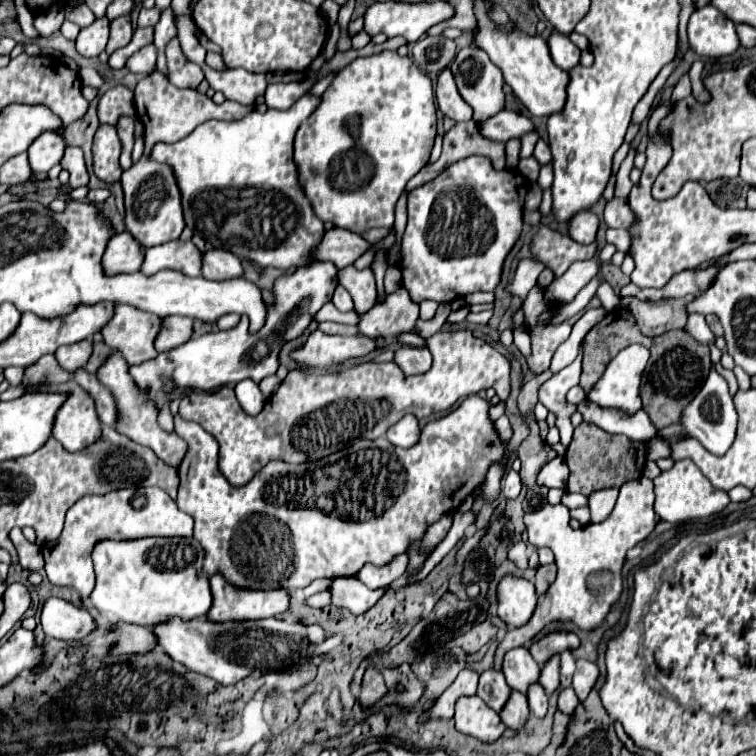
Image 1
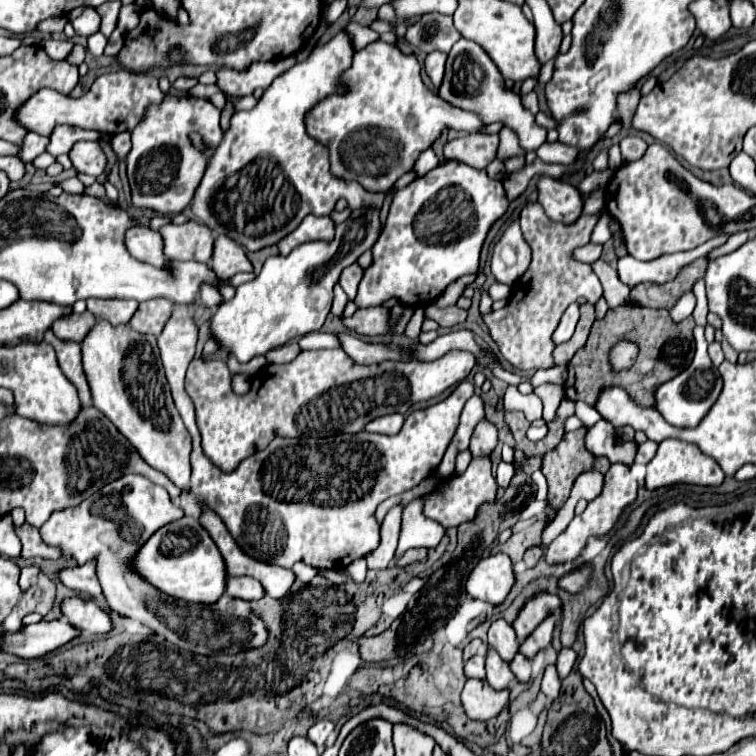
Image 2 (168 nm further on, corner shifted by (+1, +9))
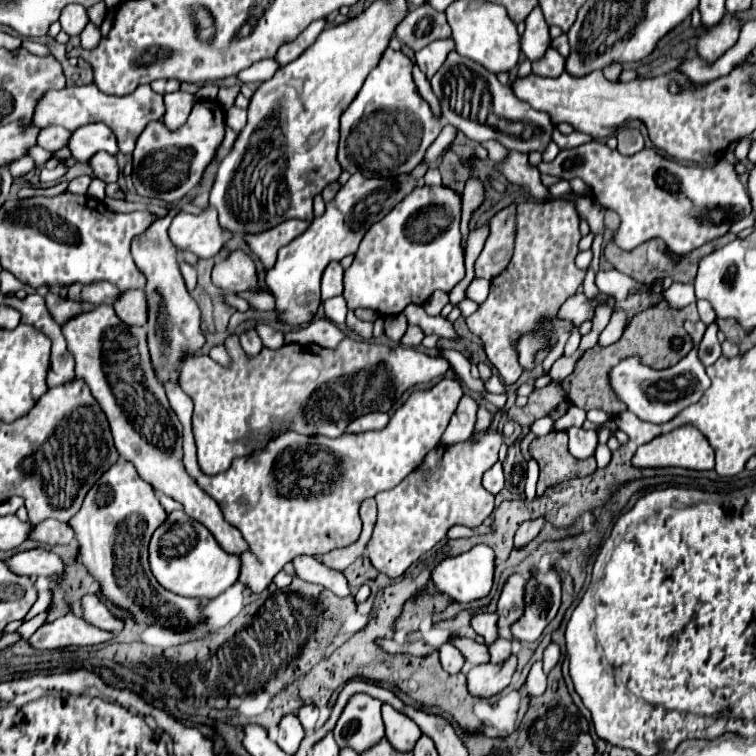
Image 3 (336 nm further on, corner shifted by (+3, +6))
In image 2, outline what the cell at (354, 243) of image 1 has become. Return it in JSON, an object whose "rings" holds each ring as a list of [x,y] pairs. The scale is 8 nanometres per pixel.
{"rings":[[[306,216],[304,222],[298,226],[298,230],[294,230],[294,234],[290,234],[290,238],[284,238],[278,248],[280,254],[286,256],[290,254],[296,246],[306,244],[306,242],[314,242],[314,240],[326,240],[332,242],[334,240],[334,228],[336,222],[330,216]]]}

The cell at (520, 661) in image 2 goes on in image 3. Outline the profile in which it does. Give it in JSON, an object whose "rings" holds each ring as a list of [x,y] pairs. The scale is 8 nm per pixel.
{"rings":[[[496,639],[494,643],[488,645],[488,651],[490,651],[490,661],[504,661],[508,659],[508,653],[512,651],[512,645],[508,639]]]}

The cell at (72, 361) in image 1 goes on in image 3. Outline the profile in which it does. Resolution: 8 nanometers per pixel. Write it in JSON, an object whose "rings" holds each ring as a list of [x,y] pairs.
{"rings":[[[48,291],[46,293],[46,307],[52,313],[56,323],[64,323],[64,321],[68,321],[68,317],[74,317],[76,313],[84,313],[84,311],[92,309],[94,305],[88,301],[72,301],[68,297],[60,297],[58,293]]]}

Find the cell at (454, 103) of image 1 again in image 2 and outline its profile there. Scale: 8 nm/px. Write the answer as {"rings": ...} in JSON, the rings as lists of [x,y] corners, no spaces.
{"rings":[[[434,52],[434,54],[428,54],[428,58],[426,58],[426,74],[432,80],[436,90],[442,86],[444,64],[446,64],[446,54],[444,52]]]}

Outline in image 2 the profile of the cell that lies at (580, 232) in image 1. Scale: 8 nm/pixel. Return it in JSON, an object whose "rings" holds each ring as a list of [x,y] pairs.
{"rings":[[[542,178],[538,182],[538,202],[548,218],[562,224],[574,224],[582,216],[584,208],[582,194],[574,186],[554,178]]]}

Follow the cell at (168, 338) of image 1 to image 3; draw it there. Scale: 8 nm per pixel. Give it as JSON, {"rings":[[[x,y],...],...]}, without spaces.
{"rings":[[[130,289],[122,291],[120,297],[114,301],[114,311],[116,315],[126,323],[126,325],[144,325],[146,323],[146,313],[148,305],[144,299],[144,293],[140,289]]]}

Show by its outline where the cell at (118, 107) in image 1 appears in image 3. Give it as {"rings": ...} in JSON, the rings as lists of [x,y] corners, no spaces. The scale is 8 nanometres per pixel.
{"rings":[[[84,85],[84,87],[66,87],[62,91],[48,91],[36,105],[34,121],[40,127],[64,125],[66,129],[72,129],[72,131],[86,123],[104,121],[116,133],[120,151],[130,155],[134,151],[136,139],[146,129],[146,125],[150,121],[162,119],[162,115],[164,115],[164,97],[154,93],[150,89],[150,85],[140,85],[136,91],[132,91],[130,95],[124,95],[124,97],[100,93],[100,89],[96,89],[96,85]]]}

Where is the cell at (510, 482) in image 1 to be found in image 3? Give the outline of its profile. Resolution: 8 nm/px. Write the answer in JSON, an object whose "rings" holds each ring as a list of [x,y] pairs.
{"rings":[[[496,461],[482,477],[482,487],[490,493],[498,493],[504,489],[504,471],[502,471],[502,463]]]}

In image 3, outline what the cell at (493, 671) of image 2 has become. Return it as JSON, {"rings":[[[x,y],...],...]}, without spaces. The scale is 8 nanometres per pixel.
{"rings":[[[450,635],[450,643],[460,649],[460,653],[464,655],[464,659],[468,663],[484,663],[484,661],[490,661],[488,657],[488,649],[486,645],[480,645],[468,637],[462,637],[462,635]]]}

